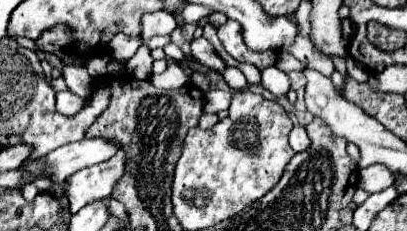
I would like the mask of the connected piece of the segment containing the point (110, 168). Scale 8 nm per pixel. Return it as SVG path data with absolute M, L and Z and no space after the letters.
M121 149L113 159L107 163L99 163L87 169L81 169L73 173L67 183L67 197L69 197L69 209L71 213L77 213L81 207L95 199L107 199L111 195L111 189L115 189L119 177L123 177L127 153Z

